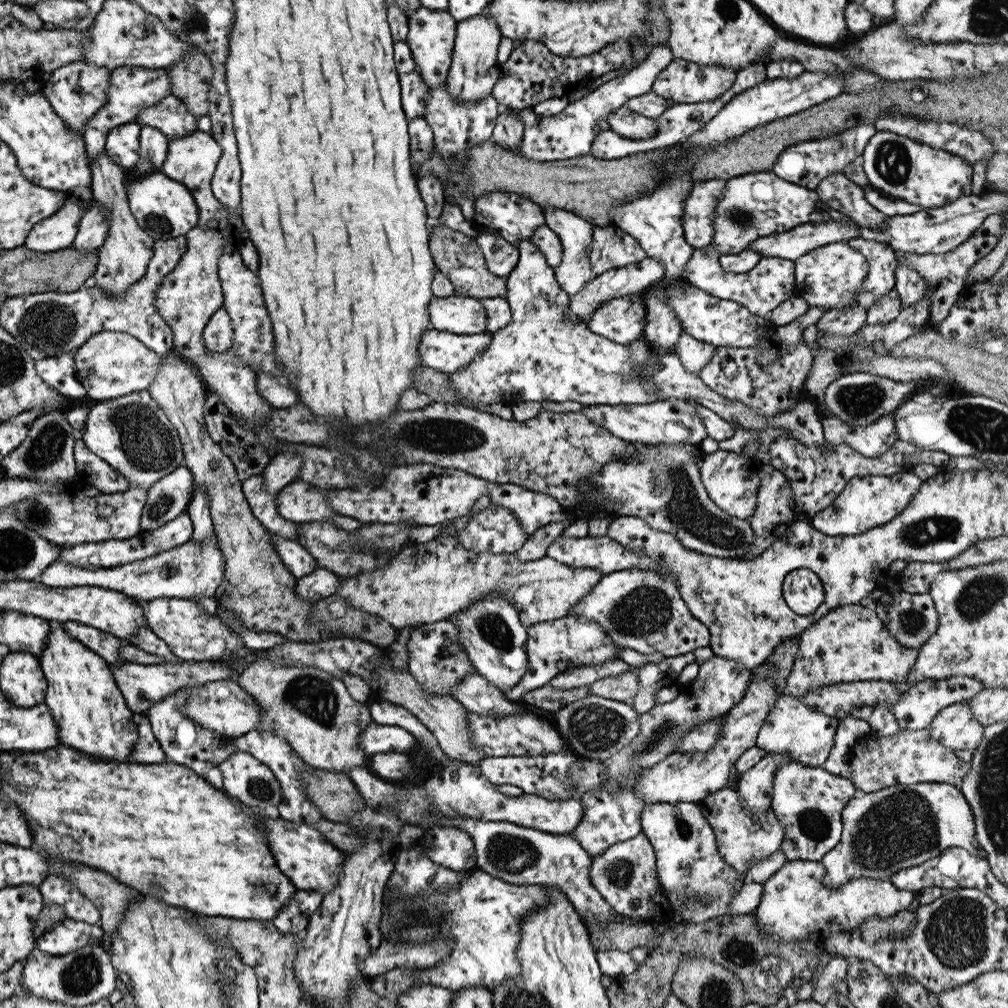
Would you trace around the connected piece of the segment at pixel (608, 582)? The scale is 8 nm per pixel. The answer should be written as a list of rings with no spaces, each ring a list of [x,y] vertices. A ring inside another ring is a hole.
[[[629,568],[604,575],[602,580],[580,600],[568,615],[580,615],[597,622],[612,637],[612,640],[620,647],[631,648],[642,654],[660,652],[664,657],[680,656],[694,652],[700,647],[709,646],[709,628],[694,616],[685,600],[682,600],[678,587],[674,582],[660,578],[658,573],[639,568]]]

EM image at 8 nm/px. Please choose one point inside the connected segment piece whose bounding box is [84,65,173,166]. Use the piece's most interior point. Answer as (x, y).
(133, 88)

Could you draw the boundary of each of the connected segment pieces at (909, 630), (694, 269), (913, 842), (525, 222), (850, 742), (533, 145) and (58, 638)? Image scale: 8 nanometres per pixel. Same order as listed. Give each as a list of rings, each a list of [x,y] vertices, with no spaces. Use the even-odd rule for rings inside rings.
[[[887,591],[874,602],[876,614],[882,620],[883,628],[888,630],[896,642],[906,648],[918,649],[936,632],[938,611],[929,593],[910,594],[906,591],[899,593]]]
[[[710,245],[695,249],[692,258],[683,270],[683,278],[690,284],[698,286],[700,290],[716,298],[740,304],[750,313],[760,317],[768,317],[774,308],[798,296],[795,290],[793,261],[778,257],[761,257],[752,270],[736,274],[722,268],[719,261],[720,256],[722,254]]]
[[[918,783],[897,785],[876,792],[859,793],[842,812],[840,842],[820,861],[825,868],[824,886],[840,888],[856,878],[889,879],[895,872],[918,866],[940,856],[946,848],[964,848],[972,856],[986,858],[986,852],[974,839],[976,819],[962,792],[947,783]]]
[[[489,192],[479,196],[474,203],[475,215],[472,222],[475,226],[502,237],[514,246],[517,246],[520,241],[530,240],[534,230],[545,224],[544,209],[534,201],[515,192]]]
[[[850,715],[839,719],[833,747],[822,766],[824,771],[851,780],[852,765],[850,761],[853,747],[858,738],[870,730],[870,725],[866,721],[852,718]]]
[[[658,44],[651,48],[648,57],[625,74],[603,83],[592,94],[568,103],[567,107],[557,115],[539,117],[537,125],[524,126],[519,152],[516,153],[528,160],[538,161],[564,160],[590,154],[592,141],[601,131],[598,120],[606,119],[628,100],[650,92],[657,74],[666,68],[672,59],[674,59],[673,52],[667,45]]]
[[[50,622],[47,643],[37,659],[47,680],[45,703],[57,722],[59,741],[71,749],[103,761],[131,762],[131,750],[138,738],[135,724],[131,721],[134,712],[128,708],[109,664],[85,644],[70,636],[58,622]]]

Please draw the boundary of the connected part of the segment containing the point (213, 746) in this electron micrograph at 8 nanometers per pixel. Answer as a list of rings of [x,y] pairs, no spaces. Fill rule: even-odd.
[[[203,685],[179,688],[166,698],[155,702],[145,713],[150,721],[153,737],[158,740],[160,748],[164,751],[166,762],[187,766],[196,775],[205,778],[210,769],[234,754],[237,746],[231,743],[231,739],[224,738],[208,728],[202,728],[197,722],[186,718],[183,713],[185,702],[189,699],[189,694],[195,693],[200,687]]]

